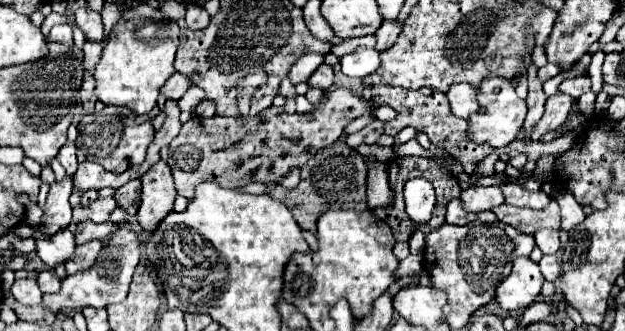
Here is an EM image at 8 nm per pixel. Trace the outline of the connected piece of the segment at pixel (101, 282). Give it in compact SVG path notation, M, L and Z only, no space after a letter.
M117 227L117 231L111 233L111 237L105 241L99 259L95 265L87 271L79 271L75 275L67 275L61 281L61 291L57 293L45 293L41 305L49 311L63 311L63 309L83 309L83 307L107 307L111 303L119 303L127 297L129 283L133 277L133 271L141 259L141 239L131 227Z

